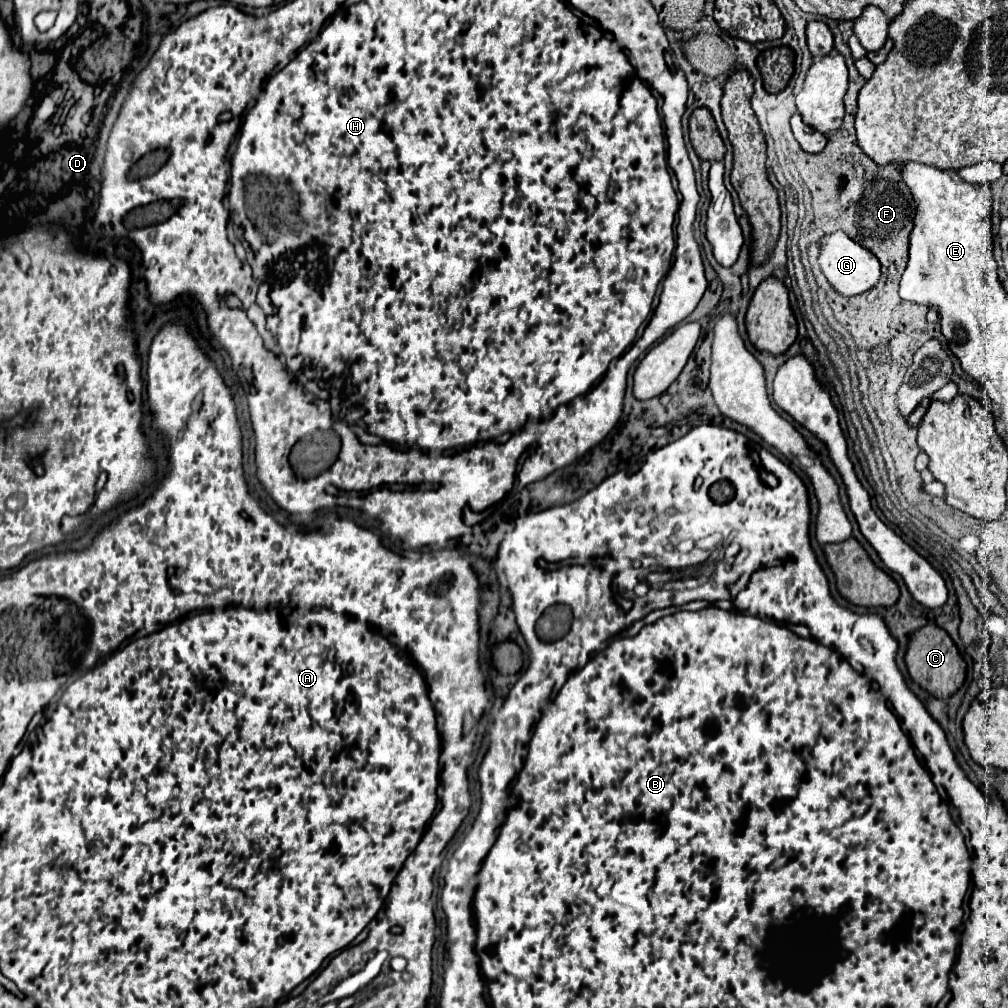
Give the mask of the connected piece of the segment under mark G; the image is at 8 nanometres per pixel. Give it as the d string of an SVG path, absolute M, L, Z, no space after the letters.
M834 232L834 234L828 234L822 238L818 264L820 264L820 270L824 272L826 280L842 296L858 296L858 294L866 292L868 288L872 288L880 278L878 258L870 250L860 248L860 244L850 240L846 232Z

